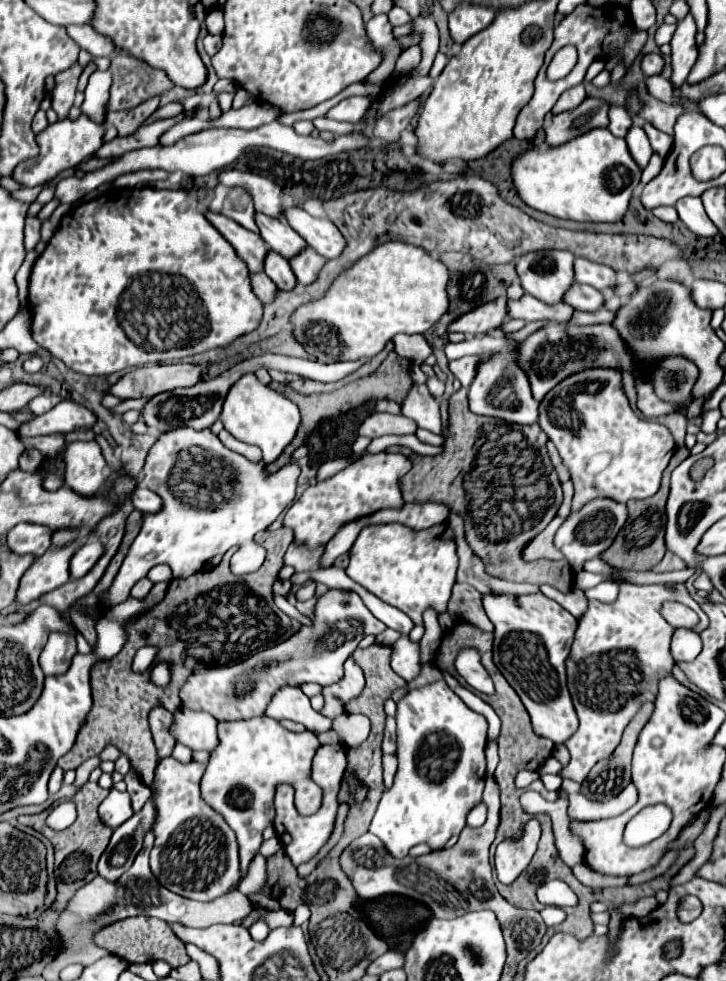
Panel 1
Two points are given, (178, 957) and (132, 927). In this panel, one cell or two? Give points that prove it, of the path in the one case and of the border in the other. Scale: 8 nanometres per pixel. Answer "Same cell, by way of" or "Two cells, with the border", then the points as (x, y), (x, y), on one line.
Same cell, by way of (172, 945)

